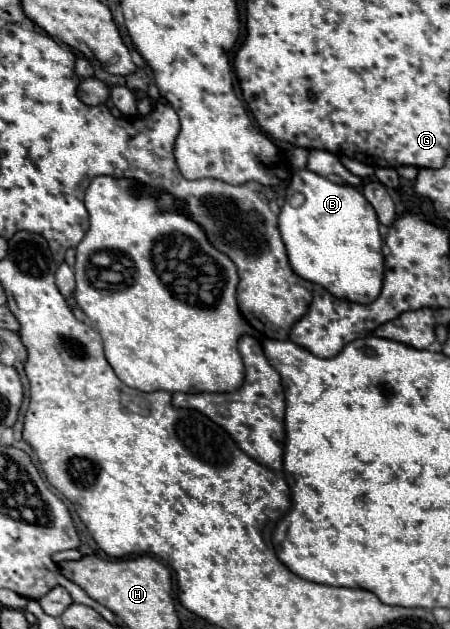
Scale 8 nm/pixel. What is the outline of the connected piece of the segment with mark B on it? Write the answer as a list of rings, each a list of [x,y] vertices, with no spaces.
[[[299,170],[289,178],[286,202],[290,204],[281,208],[279,232],[285,242],[293,272],[307,282],[323,286],[337,298],[345,298],[359,304],[371,304],[379,296],[383,284],[383,239],[379,234],[377,214],[373,206],[369,206],[361,190],[349,184],[333,184],[331,180],[311,170]]]

